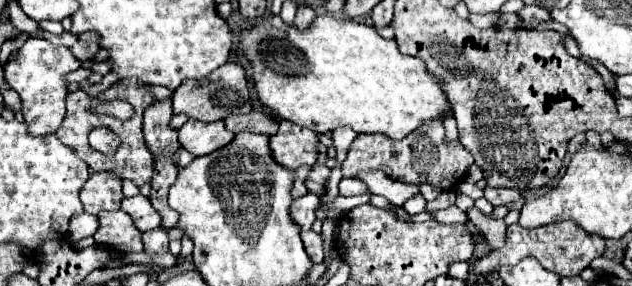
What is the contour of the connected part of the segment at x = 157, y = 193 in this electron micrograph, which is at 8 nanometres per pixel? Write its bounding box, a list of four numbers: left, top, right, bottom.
[151,154,179,230]

